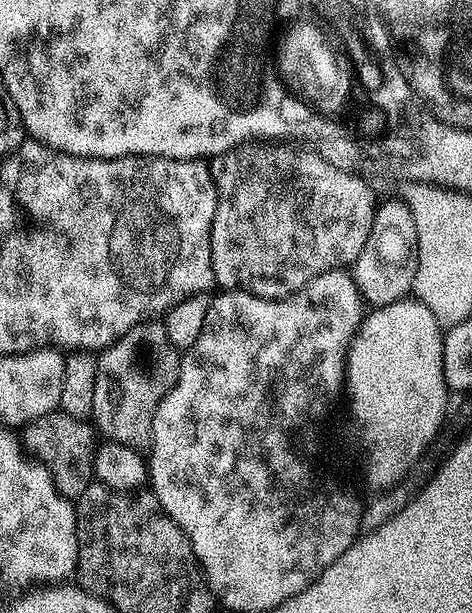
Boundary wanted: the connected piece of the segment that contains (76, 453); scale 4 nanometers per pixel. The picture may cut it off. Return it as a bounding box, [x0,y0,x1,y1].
[22,412,94,499]

